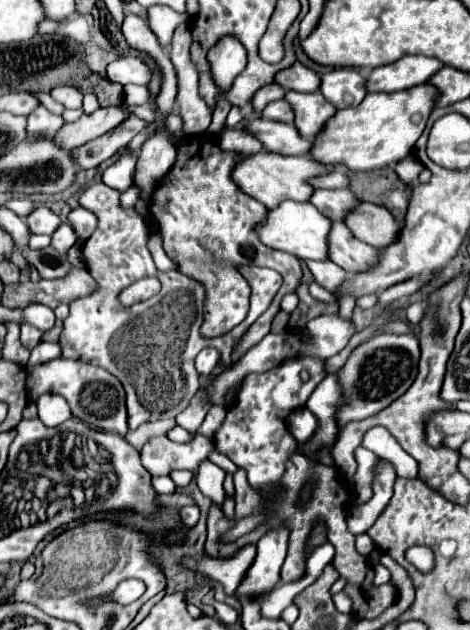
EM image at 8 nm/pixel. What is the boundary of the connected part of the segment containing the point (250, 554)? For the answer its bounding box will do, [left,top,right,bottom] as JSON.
[185,545,255,595]

